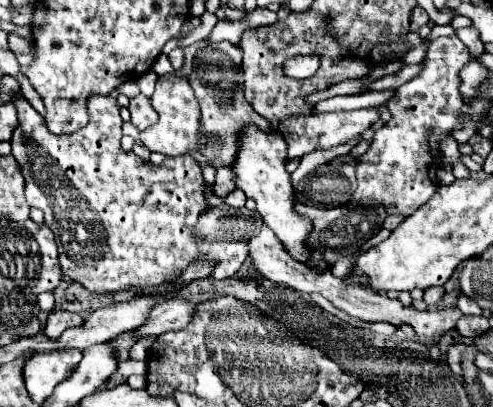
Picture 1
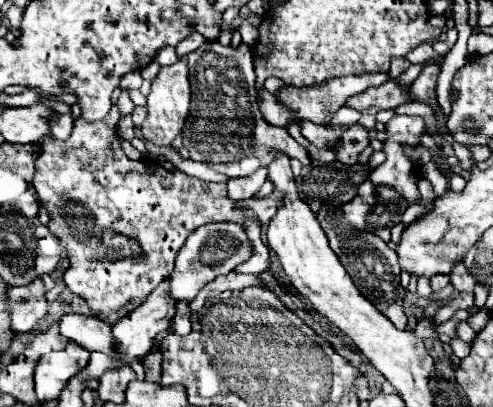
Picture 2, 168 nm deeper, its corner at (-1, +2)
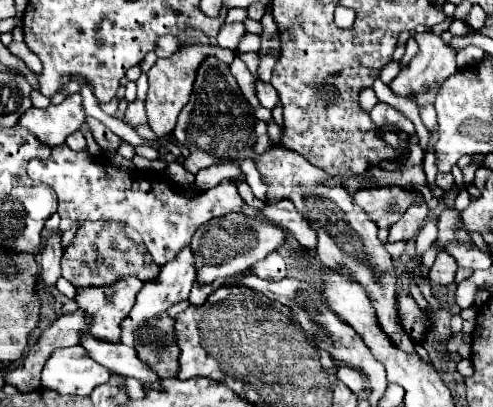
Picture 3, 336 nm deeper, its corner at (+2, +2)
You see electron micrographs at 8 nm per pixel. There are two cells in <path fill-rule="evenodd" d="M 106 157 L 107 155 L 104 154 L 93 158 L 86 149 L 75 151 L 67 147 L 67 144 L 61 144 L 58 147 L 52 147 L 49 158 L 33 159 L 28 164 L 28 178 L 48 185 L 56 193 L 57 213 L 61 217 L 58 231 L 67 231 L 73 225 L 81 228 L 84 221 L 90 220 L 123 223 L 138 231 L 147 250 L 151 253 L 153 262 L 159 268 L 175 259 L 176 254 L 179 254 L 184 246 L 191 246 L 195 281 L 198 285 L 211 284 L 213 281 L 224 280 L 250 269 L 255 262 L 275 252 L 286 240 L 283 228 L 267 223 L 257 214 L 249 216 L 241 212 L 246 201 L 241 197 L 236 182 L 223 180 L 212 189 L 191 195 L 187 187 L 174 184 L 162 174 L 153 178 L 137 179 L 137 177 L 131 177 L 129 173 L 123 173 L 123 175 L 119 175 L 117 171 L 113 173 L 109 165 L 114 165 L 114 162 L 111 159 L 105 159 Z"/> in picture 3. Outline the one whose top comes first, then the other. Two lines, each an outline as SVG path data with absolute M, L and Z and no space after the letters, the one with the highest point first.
M61 144L52 147L49 158L33 159L28 164L28 178L48 185L56 193L57 213L61 217L58 231L67 231L73 225L81 228L84 221L90 220L123 223L138 231L153 262L161 268L175 259L184 246L190 246L200 225L230 213L241 213L246 205L236 182L231 180L223 180L212 189L191 195L187 187L174 184L162 174L137 179L129 173L113 173L109 165L114 165L114 162L106 157L104 154L93 158L86 149L75 151L67 144Z
M230 213L203 223L190 241L196 284L211 284L250 269L255 262L275 252L285 242L285 237L283 228L267 223L257 214Z

